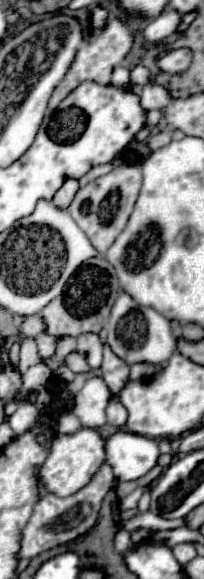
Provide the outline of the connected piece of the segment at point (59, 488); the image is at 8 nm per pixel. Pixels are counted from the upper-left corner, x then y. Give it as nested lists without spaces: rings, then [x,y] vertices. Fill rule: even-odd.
[[[81,428],[73,436],[57,434],[51,444],[51,452],[47,456],[47,462],[39,470],[39,480],[45,486],[47,492],[53,492],[57,496],[71,496],[77,490],[81,490],[99,470],[99,466],[105,462],[105,450],[103,450],[103,438],[97,430]]]

